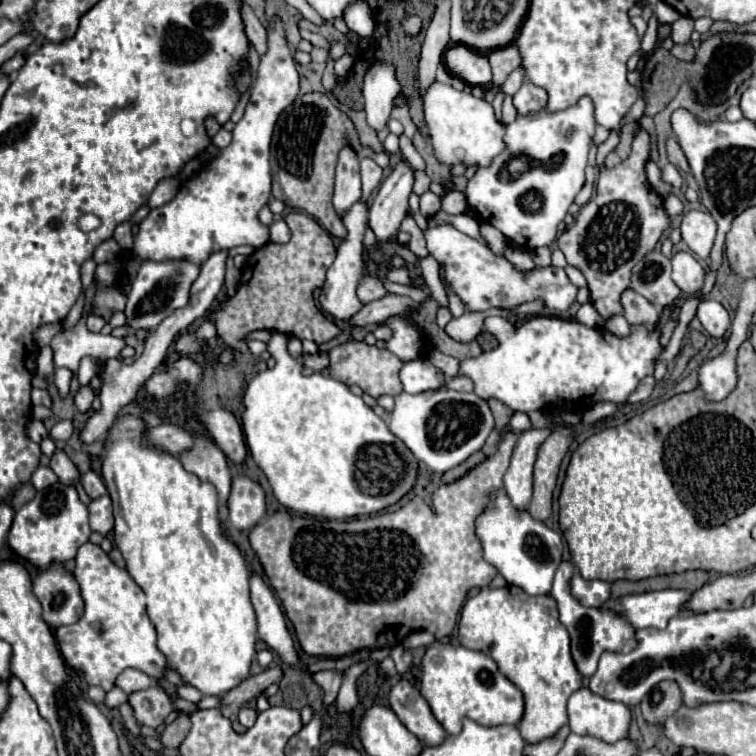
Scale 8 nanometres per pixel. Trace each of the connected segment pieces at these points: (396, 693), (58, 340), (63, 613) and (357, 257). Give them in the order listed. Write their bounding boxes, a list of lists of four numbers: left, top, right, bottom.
[[388,679,446,745],[52,315,144,398],[34,561,84,629],[318,203,368,321]]

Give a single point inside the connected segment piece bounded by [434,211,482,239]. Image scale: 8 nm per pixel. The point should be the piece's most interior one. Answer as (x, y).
(466, 223)

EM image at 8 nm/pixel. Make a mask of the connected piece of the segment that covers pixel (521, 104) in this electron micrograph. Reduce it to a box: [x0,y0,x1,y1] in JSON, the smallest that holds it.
[514,81,548,117]

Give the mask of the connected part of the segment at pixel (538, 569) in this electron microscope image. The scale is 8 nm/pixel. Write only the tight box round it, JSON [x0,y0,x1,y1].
[476,487,564,595]

